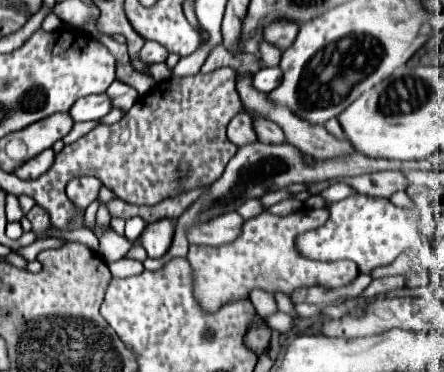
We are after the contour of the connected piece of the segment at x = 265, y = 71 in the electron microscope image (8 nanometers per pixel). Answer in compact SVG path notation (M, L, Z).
M262 67L254 75L254 87L262 93L270 93L280 85L280 79L282 79L280 67Z

